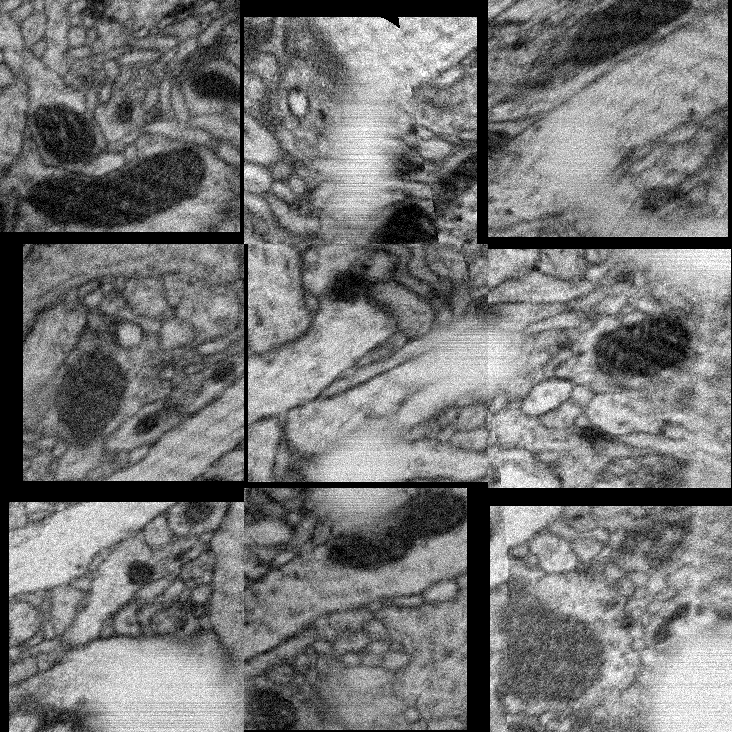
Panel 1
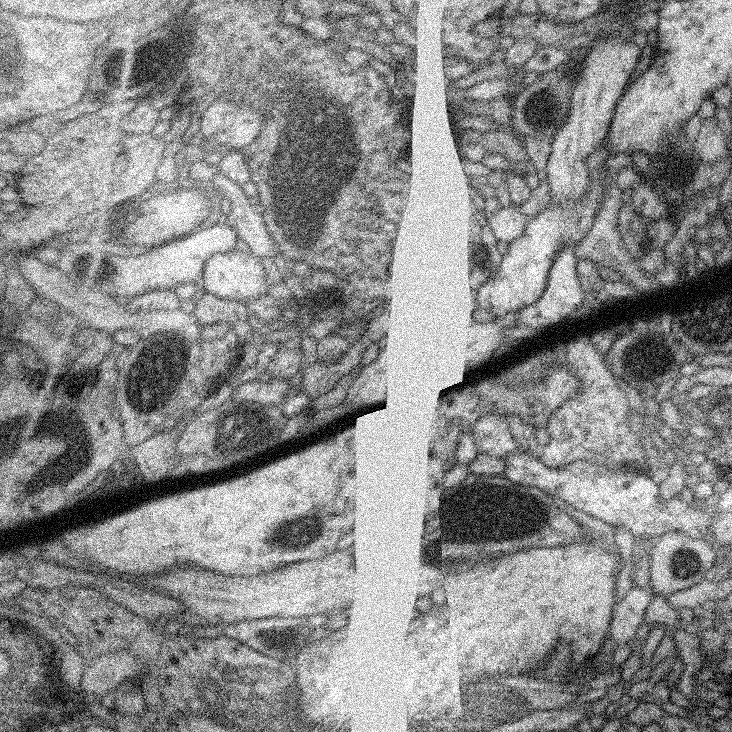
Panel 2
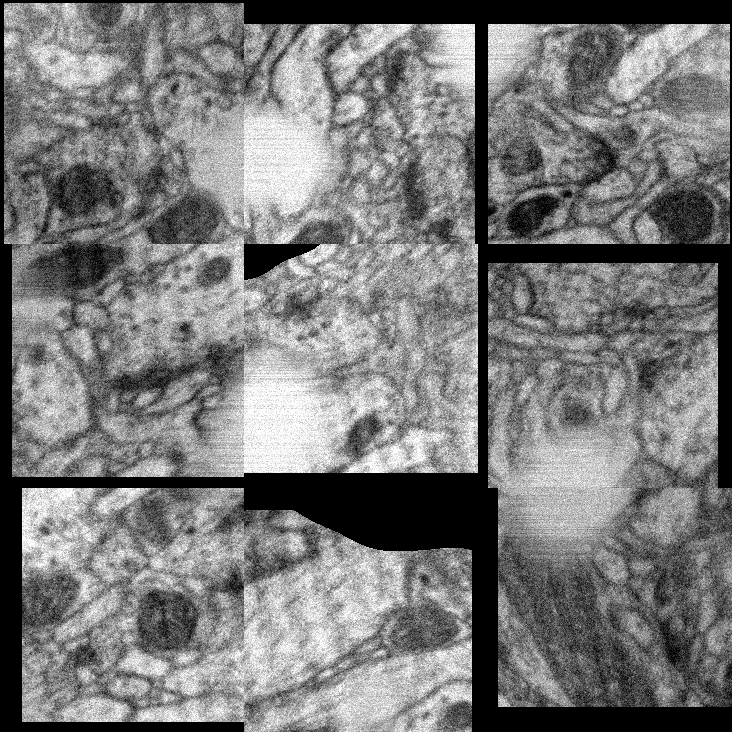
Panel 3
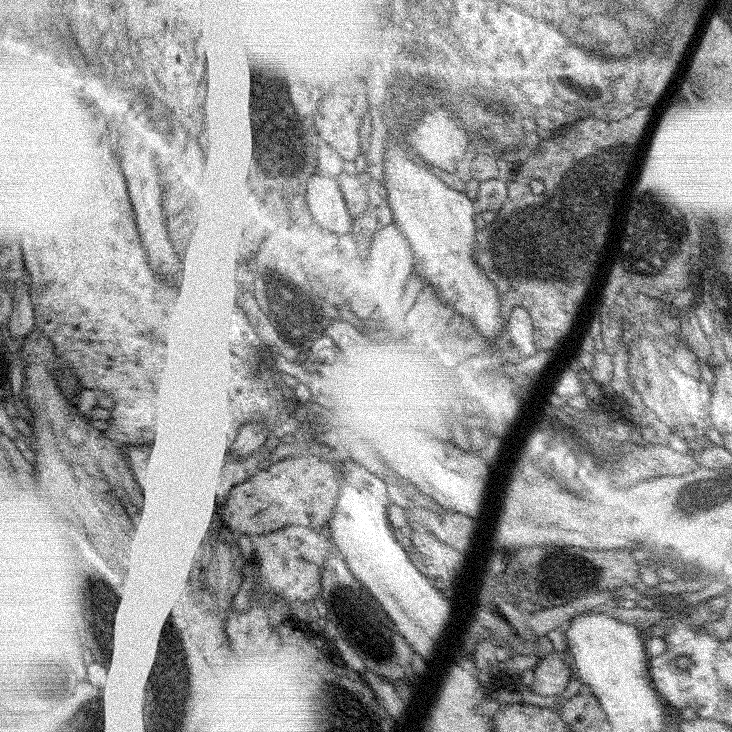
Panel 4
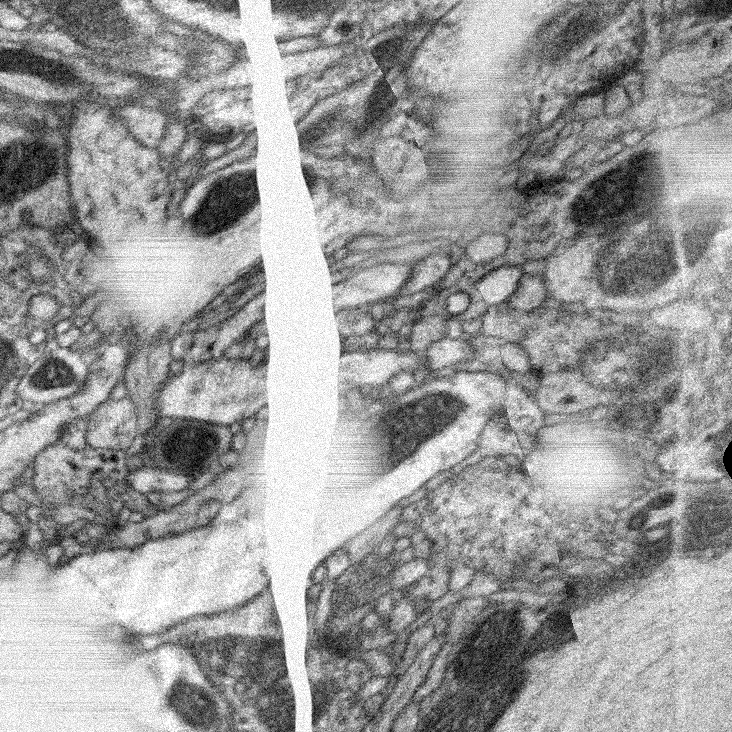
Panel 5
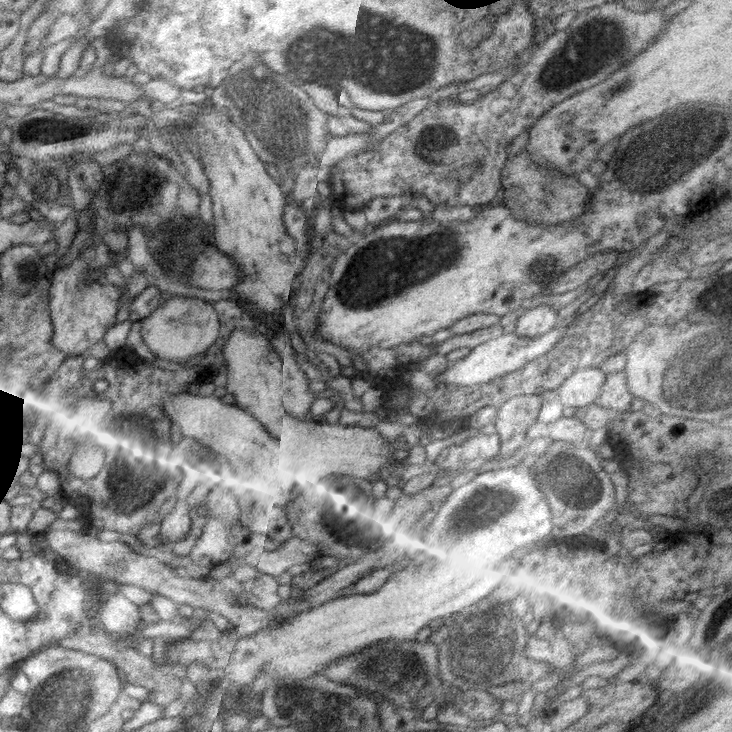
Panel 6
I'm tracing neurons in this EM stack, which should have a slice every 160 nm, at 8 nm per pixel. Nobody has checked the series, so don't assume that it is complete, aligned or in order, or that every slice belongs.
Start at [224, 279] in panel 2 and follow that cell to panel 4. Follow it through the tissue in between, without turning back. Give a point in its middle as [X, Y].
[391, 262]

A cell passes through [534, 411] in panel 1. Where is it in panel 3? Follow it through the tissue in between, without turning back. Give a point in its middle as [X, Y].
[137, 662]

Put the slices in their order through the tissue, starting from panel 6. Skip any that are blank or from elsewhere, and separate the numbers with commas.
6, 5, 1, 4, 3, 2

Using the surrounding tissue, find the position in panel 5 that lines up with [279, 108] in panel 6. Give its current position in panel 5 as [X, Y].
[126, 30]

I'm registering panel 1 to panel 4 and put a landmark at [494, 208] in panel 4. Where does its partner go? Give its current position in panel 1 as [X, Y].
[541, 559]

